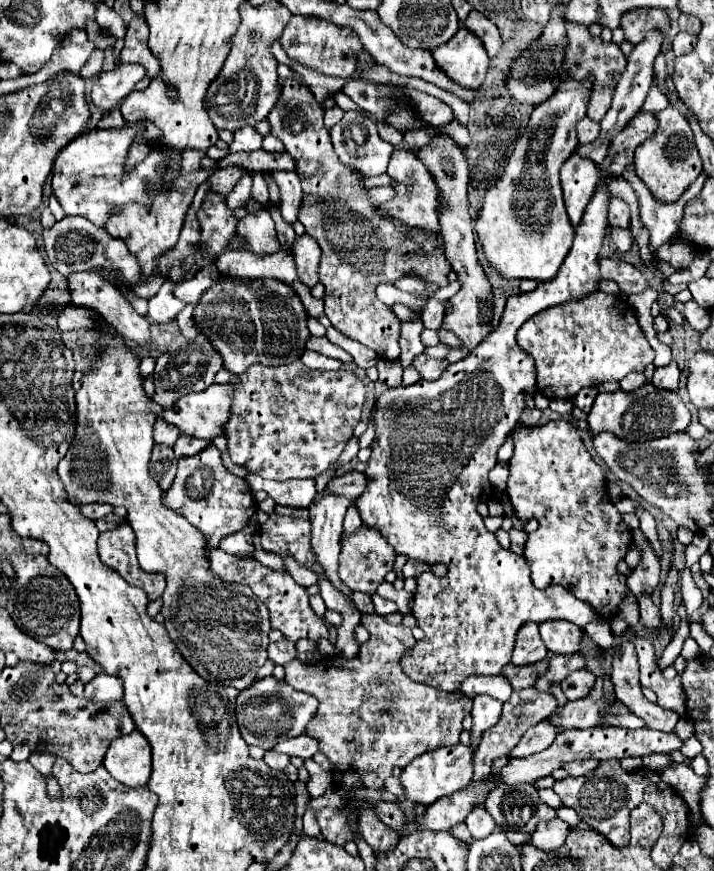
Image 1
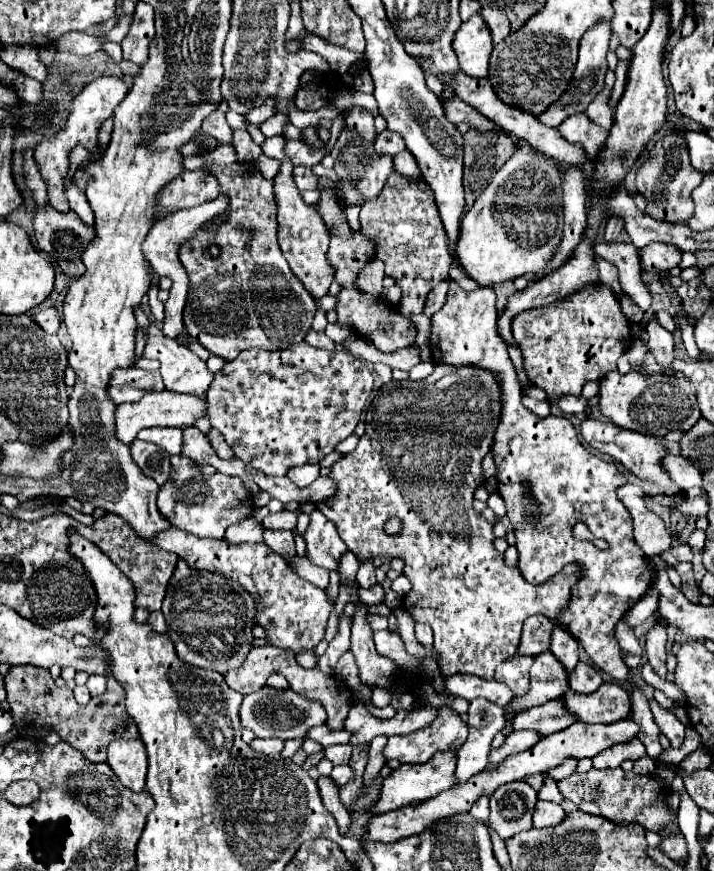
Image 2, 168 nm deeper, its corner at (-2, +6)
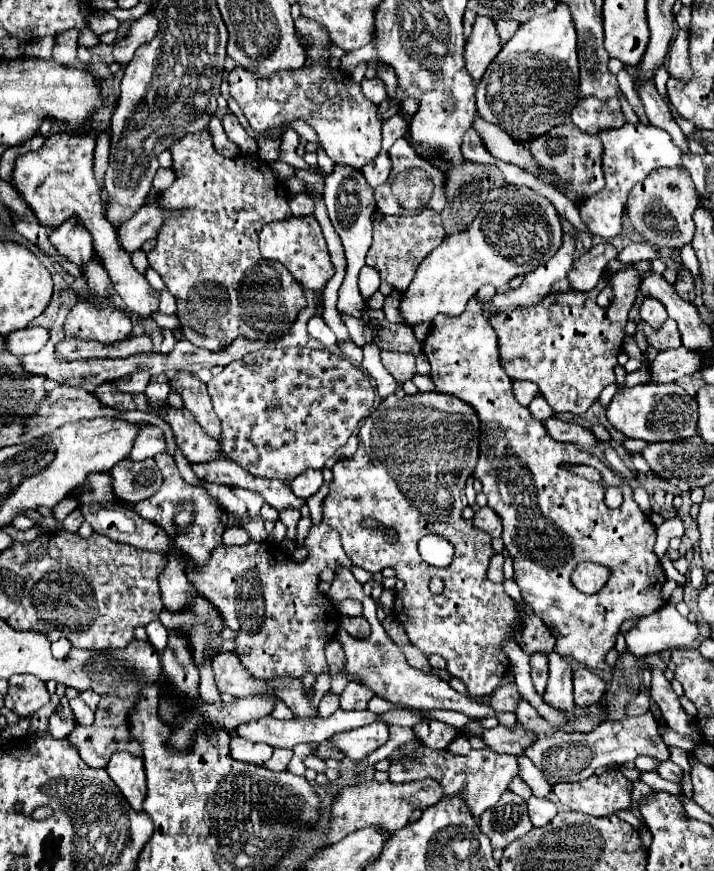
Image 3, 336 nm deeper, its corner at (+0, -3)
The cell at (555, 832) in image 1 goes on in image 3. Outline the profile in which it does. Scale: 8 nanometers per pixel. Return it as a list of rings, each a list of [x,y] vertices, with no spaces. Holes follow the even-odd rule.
[[[531,796],[527,800],[527,808],[529,808],[529,818],[531,818],[533,826],[537,826],[537,828],[547,826],[557,814],[557,806],[551,800],[541,800],[535,796]]]

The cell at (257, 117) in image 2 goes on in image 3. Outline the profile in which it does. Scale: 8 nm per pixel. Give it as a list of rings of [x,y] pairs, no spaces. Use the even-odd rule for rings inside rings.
[[[299,18],[295,28],[301,32],[307,44],[305,66],[301,70],[277,72],[271,78],[257,78],[255,72],[247,72],[245,68],[237,66],[229,74],[231,96],[241,106],[253,130],[277,132],[285,130],[285,124],[301,118],[315,128],[319,142],[333,162],[363,168],[381,152],[381,120],[377,118],[377,106],[363,96],[359,84],[325,66],[329,60],[329,36],[321,24]]]

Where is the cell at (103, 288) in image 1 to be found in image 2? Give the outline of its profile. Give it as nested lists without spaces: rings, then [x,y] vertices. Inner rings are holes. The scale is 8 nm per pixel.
[[[151,323],[147,329],[147,345],[145,345],[145,357],[161,361],[161,377],[165,383],[165,389],[179,391],[187,395],[197,395],[199,399],[205,399],[205,391],[209,389],[209,383],[213,381],[213,373],[207,369],[205,361],[201,361],[193,351],[179,345],[175,339],[169,339],[161,333],[161,329]]]

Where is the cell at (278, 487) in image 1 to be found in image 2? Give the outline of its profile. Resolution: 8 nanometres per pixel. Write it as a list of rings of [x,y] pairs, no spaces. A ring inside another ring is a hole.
[[[301,465],[301,467],[293,467],[289,471],[289,479],[299,487],[307,487],[317,477],[319,477],[319,465]]]

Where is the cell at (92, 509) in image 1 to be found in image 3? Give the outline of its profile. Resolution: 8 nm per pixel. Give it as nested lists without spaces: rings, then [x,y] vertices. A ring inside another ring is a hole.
[[[75,508],[65,520],[63,520],[63,526],[65,526],[65,530],[69,530],[69,532],[77,532],[77,528],[83,524],[83,514],[79,512],[79,508]]]

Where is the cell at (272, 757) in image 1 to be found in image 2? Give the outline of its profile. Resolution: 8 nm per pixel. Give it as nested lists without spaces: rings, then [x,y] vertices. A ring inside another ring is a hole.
[[[255,737],[249,743],[249,747],[259,751],[259,753],[265,753],[265,755],[279,755],[283,749],[283,741],[281,739],[259,739],[259,737]]]

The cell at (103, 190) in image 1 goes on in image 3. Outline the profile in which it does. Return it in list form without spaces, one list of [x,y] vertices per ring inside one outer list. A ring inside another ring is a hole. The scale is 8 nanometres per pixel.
[[[67,220],[51,234],[51,244],[59,250],[59,254],[71,258],[77,266],[85,264],[93,256],[91,234],[77,220]]]

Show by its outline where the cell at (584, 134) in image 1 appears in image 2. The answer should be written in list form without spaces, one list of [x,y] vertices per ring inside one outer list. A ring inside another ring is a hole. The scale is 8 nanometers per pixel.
[[[577,113],[569,119],[565,119],[557,131],[561,133],[561,137],[569,143],[579,143],[585,149],[587,159],[593,163],[601,151],[601,147],[605,145],[607,139],[607,131],[597,127],[593,121],[589,121],[589,117],[585,113]]]

